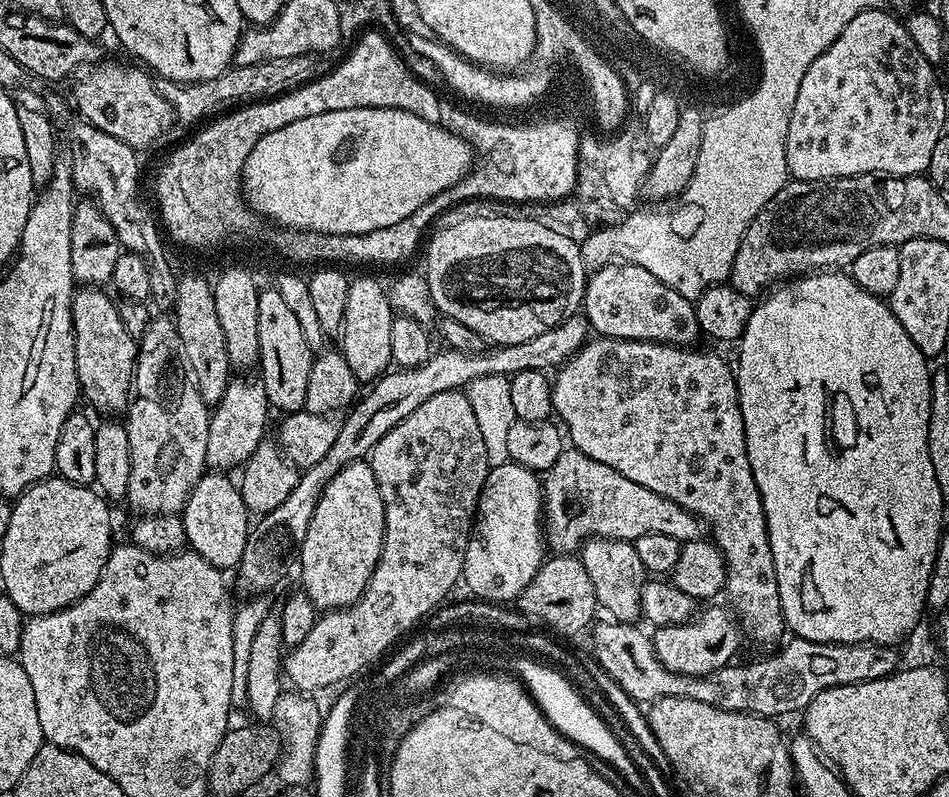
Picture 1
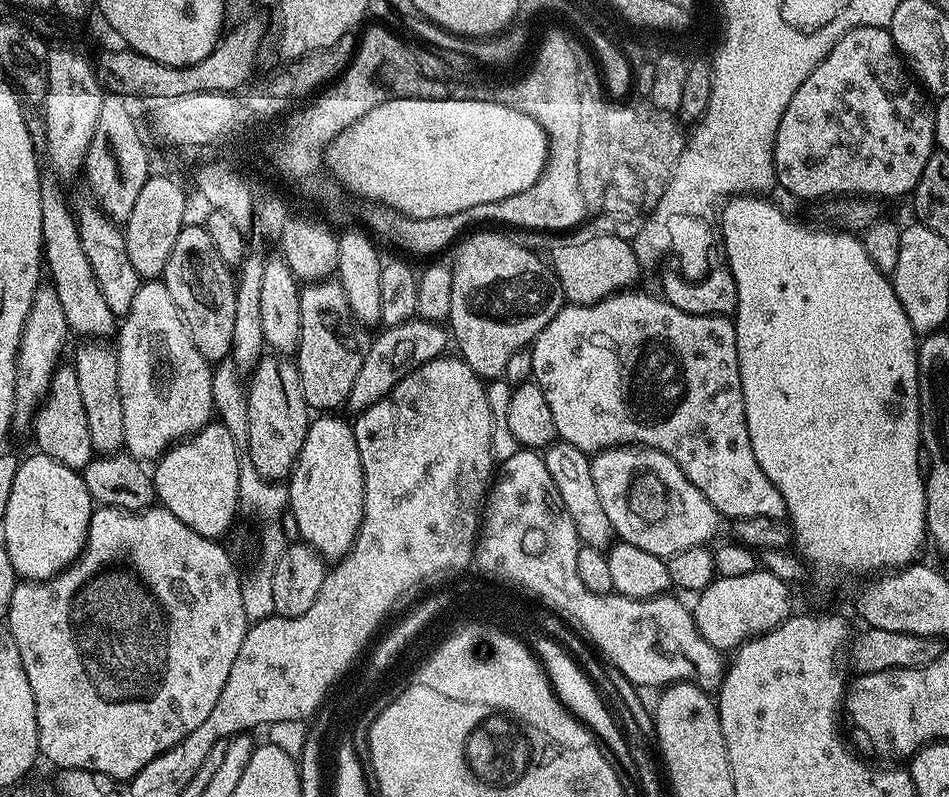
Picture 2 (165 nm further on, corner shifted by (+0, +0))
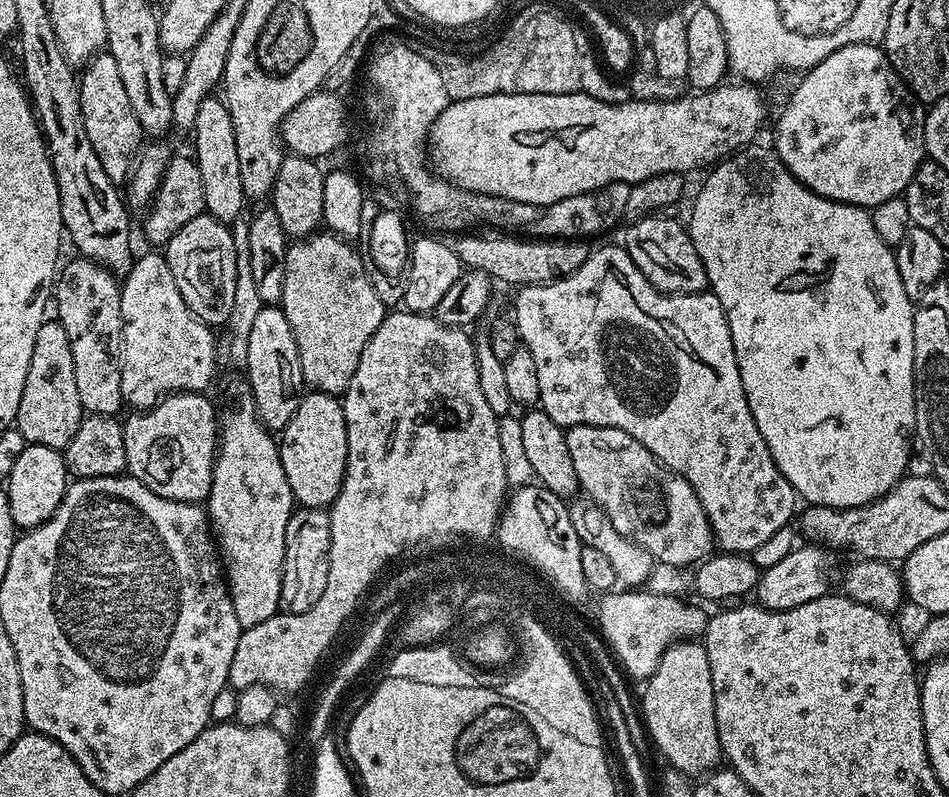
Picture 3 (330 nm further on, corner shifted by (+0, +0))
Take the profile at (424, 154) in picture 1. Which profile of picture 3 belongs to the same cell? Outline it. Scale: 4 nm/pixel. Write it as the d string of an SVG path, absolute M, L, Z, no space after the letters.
M725 82L718 88L667 101L629 98L617 104L607 104L581 90L566 94L507 92L453 100L446 104L432 124L430 160L435 171L457 188L533 206L547 206L571 196L585 196L587 192L596 192L609 184L633 186L667 172L688 174L691 168L715 165L755 141L752 139L764 120L764 96L756 89L759 87L751 83L732 83L736 84Z

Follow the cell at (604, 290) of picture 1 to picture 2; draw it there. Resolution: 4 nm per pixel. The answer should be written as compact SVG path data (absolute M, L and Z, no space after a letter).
M601 234L598 238L570 245L564 242L551 253L550 267L564 292L568 304L597 304L607 296L621 290L628 290L639 278L642 265L638 262L631 243L620 236Z

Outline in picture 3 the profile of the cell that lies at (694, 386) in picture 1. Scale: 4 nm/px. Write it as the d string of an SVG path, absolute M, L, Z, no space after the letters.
M619 243L604 244L601 248L593 247L589 251L586 262L574 270L574 274L563 276L560 280L551 280L549 284L525 284L519 289L516 296L516 317L514 323L516 333L520 336L520 343L530 350L538 369L538 390L540 391L539 407L558 426L565 430L585 424L586 426L602 426L614 430L626 430L630 438L638 438L658 462L662 462L670 471L676 472L688 480L706 510L706 518L712 527L715 543L725 552L739 552L750 554L770 534L778 534L793 519L798 508L796 491L786 482L782 470L774 462L770 450L766 446L766 438L758 430L758 422L754 422L754 414L746 402L746 390L742 386L742 374L738 370L738 358L734 354L734 342L730 338L728 316L722 310L718 298L710 290L698 294L685 296L669 296L660 292L644 275L636 269L630 254Z

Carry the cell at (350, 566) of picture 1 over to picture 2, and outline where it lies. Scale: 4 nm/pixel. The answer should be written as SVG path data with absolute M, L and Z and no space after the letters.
M320 414L309 423L306 442L287 481L287 511L300 531L299 539L328 562L340 560L351 550L364 517L364 475L356 429L336 415L340 414Z

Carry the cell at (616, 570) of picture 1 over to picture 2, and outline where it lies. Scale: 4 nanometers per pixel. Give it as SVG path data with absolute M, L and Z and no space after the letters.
M557 442L543 449L542 455L546 462L546 470L550 470L550 478L554 478L554 486L562 498L565 510L574 522L574 530L579 534L581 541L590 548L607 549L613 543L614 533L610 526L610 518L606 518L606 510L594 486L589 453L578 450L578 446Z

